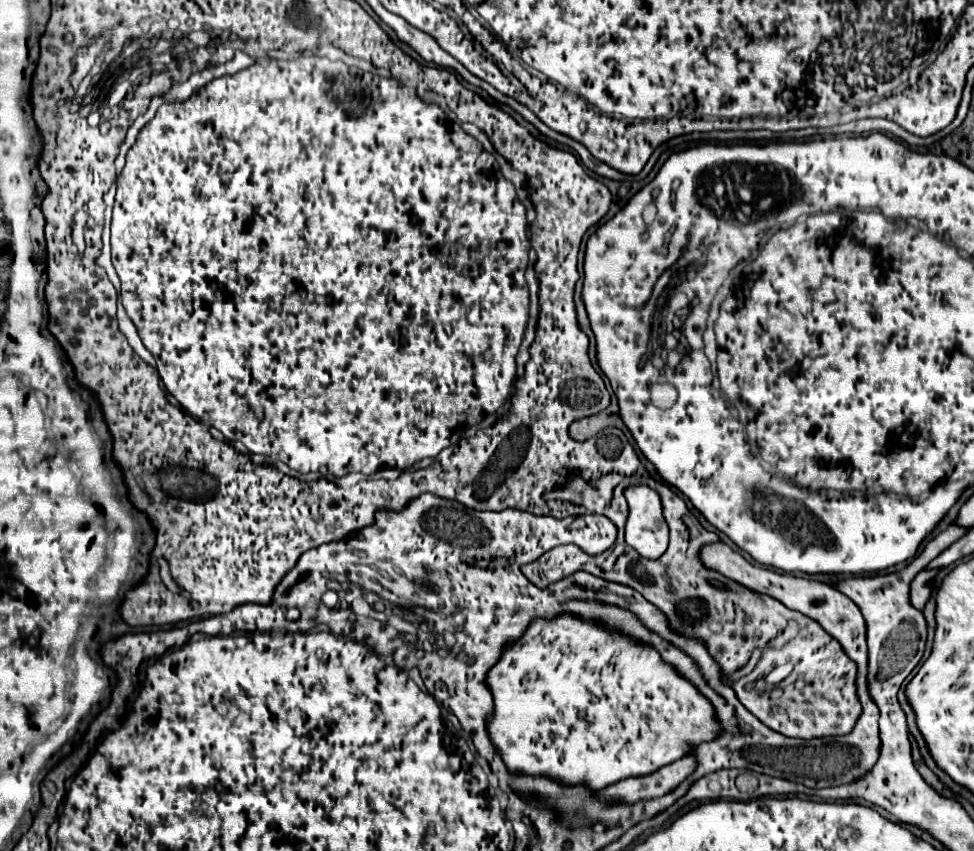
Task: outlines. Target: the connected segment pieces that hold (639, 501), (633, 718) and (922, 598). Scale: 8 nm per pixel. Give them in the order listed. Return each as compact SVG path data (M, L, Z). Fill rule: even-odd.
M634 485L624 491L629 515L625 541L648 559L658 559L668 549L668 523L662 515L660 495L647 485ZM648 497L652 503L648 503Z
M560 613L560 617L554 617L554 621L532 621L528 631L524 631L524 637L520 637L518 641L514 641L512 645L506 645L502 649L500 659L492 665L492 669L486 675L486 685L494 699L494 711L488 717L488 737L490 737L492 745L496 747L496 751L500 753L502 761L506 763L508 771L512 775L548 777L564 787L584 785L592 791L600 791L616 781L622 781L624 777L644 777L664 765L670 765L672 761L676 761L680 757L690 755L698 745L720 737L720 721L716 721L714 705L690 681L684 681L684 677L680 677L680 673L676 673L676 669L672 669L672 665L666 663L652 645L642 643L626 633L614 631L598 619L582 619L574 613Z
M924 569L916 575L916 579L912 581L912 589L910 589L910 601L918 607L924 609L930 593L932 593L932 581L938 575L940 569Z

